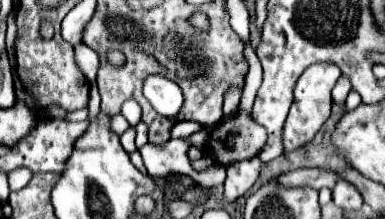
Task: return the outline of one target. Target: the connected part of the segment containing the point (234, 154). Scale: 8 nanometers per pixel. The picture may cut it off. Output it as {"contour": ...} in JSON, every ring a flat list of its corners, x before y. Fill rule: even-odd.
{"contour":[[241,113,221,121,209,137,209,149,219,165,231,165,255,157,265,141,267,131,257,125,249,113]]}

